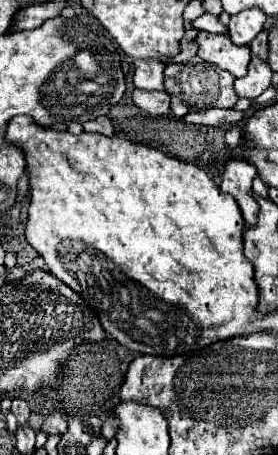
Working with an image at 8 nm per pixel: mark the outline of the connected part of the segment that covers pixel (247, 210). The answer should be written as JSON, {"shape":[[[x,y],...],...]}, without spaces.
{"shape":[[[228,159],[228,161],[230,165],[226,165],[226,171],[222,175],[220,191],[236,199],[236,203],[240,205],[242,217],[246,221],[246,229],[250,229],[252,225],[256,225],[256,217],[260,209],[256,199],[252,197],[252,179],[256,177],[256,169],[254,165],[242,159]]]}

